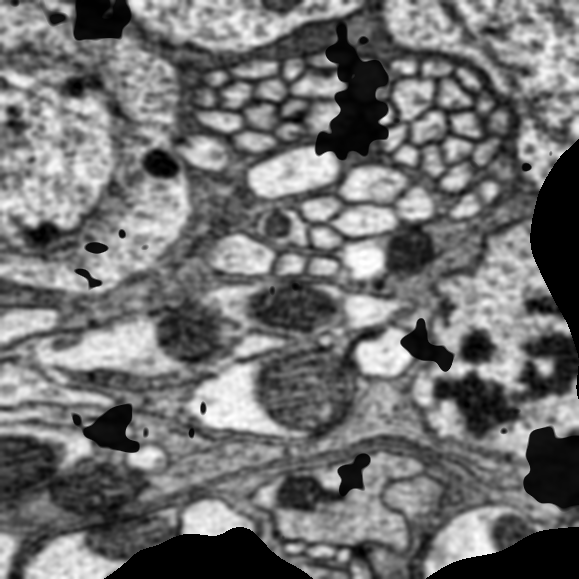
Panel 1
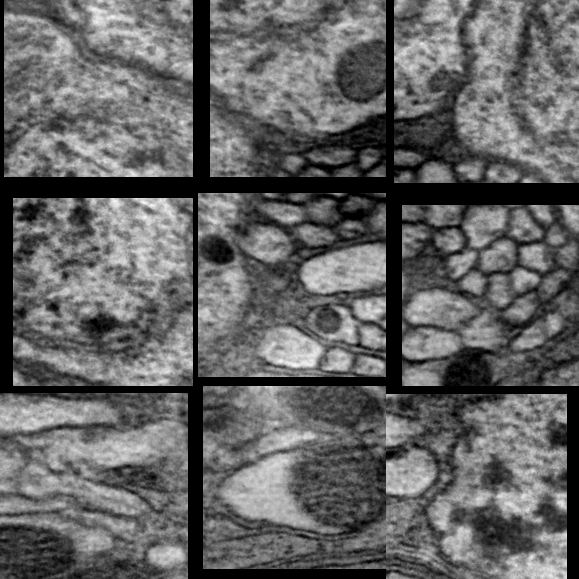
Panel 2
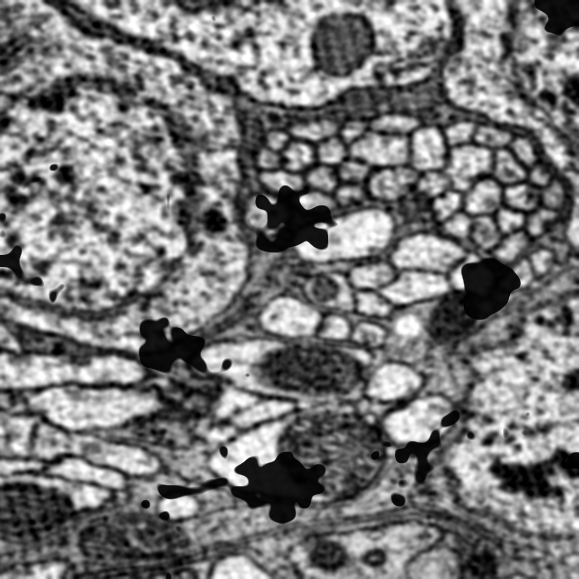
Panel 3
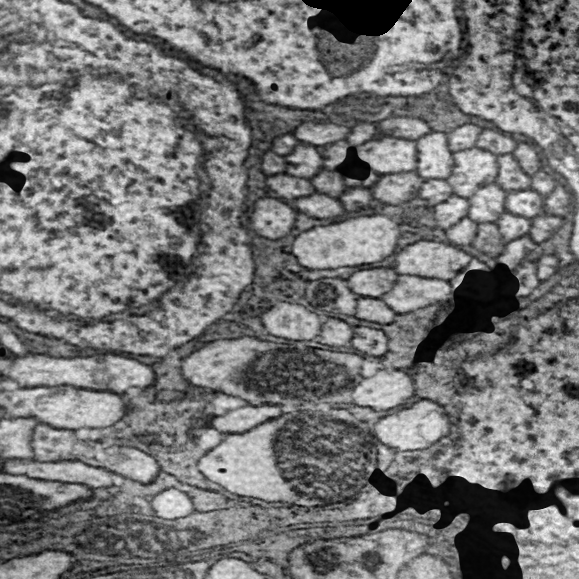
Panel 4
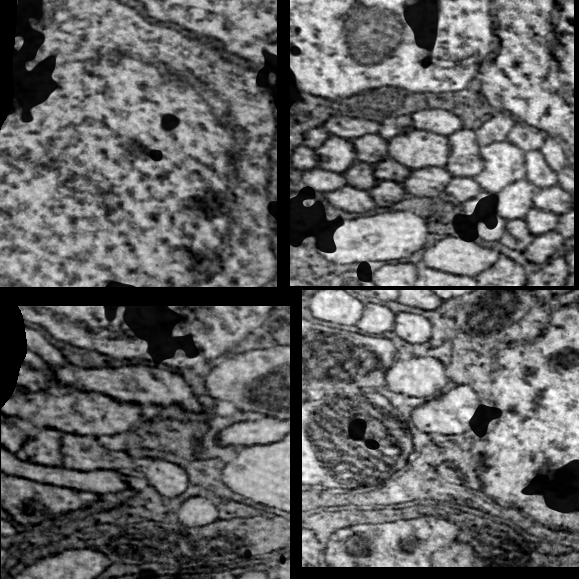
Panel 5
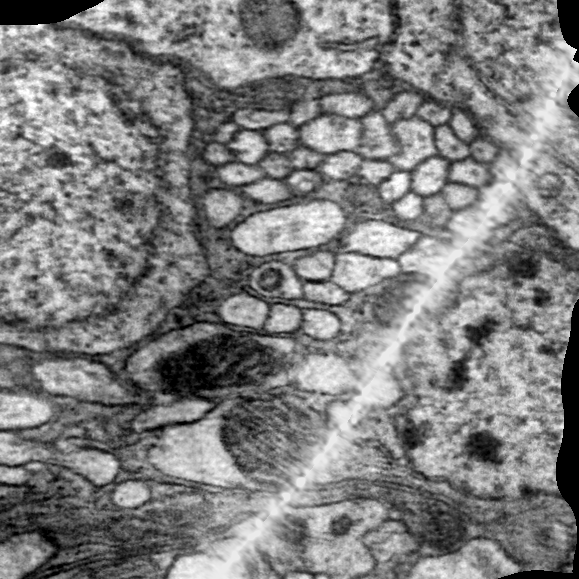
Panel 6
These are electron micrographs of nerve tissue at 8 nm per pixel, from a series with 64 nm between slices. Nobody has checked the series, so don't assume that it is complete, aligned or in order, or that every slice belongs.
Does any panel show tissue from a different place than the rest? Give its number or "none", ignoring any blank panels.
none

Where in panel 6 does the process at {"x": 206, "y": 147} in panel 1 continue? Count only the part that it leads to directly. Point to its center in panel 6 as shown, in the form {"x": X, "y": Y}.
{"x": 222, "y": 207}

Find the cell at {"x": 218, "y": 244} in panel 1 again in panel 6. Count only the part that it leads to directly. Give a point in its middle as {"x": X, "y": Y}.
{"x": 245, "y": 311}

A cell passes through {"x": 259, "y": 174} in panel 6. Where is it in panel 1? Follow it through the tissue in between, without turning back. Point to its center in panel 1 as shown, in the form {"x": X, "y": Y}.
{"x": 226, "y": 123}

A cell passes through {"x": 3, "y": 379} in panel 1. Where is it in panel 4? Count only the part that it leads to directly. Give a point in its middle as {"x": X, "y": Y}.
{"x": 51, "y": 445}

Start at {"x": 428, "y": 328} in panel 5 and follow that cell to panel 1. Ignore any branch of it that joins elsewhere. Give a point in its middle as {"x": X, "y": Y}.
{"x": 317, "y": 267}

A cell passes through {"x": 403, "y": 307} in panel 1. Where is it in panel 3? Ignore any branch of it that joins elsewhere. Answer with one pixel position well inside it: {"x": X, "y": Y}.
{"x": 392, "y": 381}

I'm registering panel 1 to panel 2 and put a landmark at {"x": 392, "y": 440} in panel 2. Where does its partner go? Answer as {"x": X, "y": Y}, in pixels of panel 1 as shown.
{"x": 369, "y": 321}

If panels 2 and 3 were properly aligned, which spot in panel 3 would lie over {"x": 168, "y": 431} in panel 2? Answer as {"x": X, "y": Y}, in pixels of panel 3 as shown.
{"x": 176, "y": 385}

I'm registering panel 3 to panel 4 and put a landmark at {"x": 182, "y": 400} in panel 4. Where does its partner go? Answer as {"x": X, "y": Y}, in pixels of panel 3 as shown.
{"x": 185, "y": 399}

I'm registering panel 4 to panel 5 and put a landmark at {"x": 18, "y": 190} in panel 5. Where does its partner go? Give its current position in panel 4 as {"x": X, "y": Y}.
{"x": 0, "y": 203}

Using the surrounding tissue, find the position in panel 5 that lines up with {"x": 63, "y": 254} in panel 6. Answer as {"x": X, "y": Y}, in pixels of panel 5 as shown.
{"x": 138, "y": 247}

